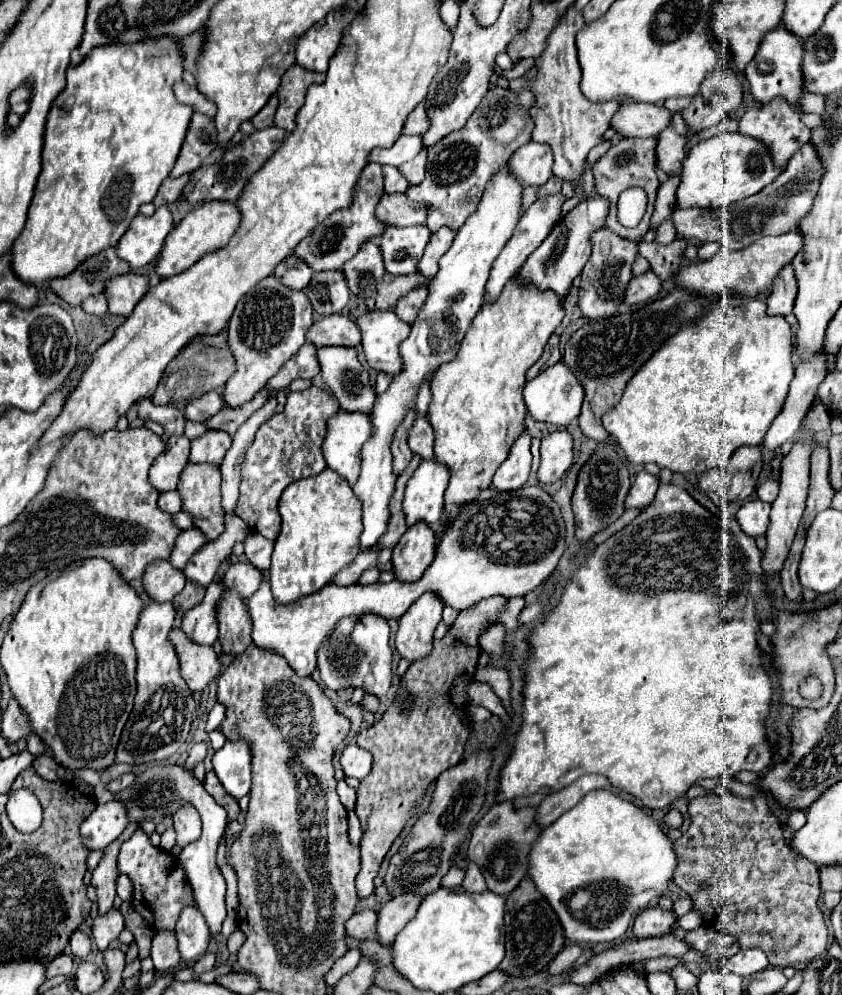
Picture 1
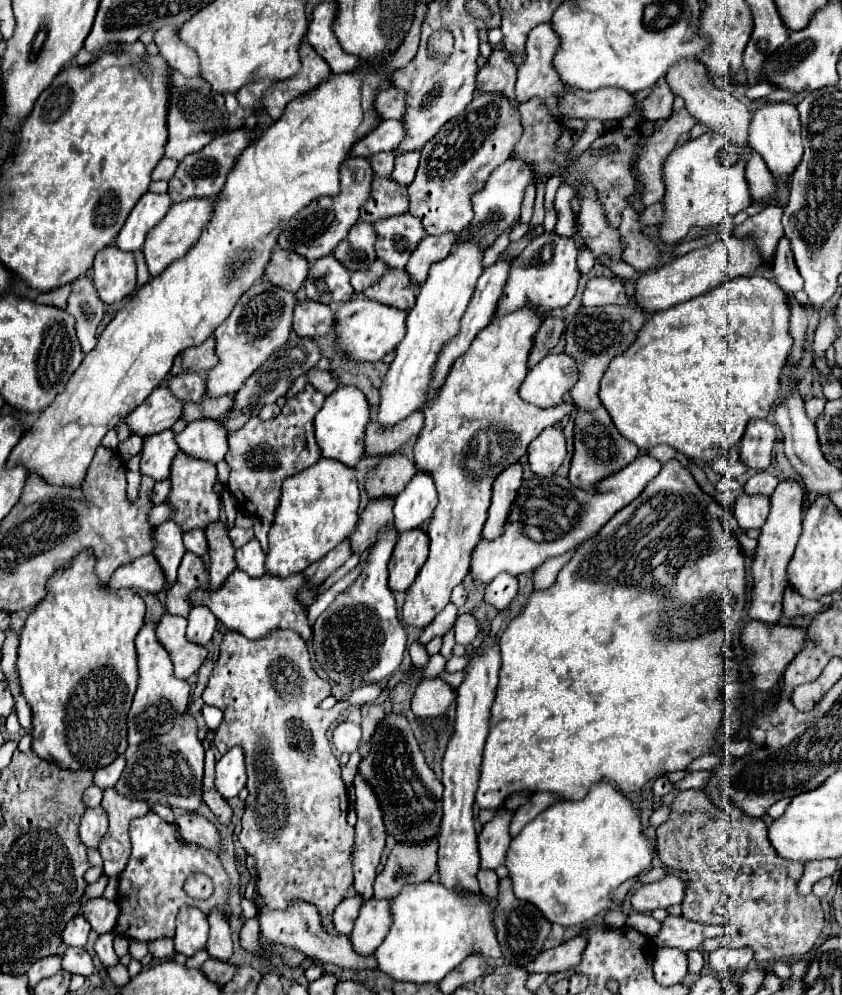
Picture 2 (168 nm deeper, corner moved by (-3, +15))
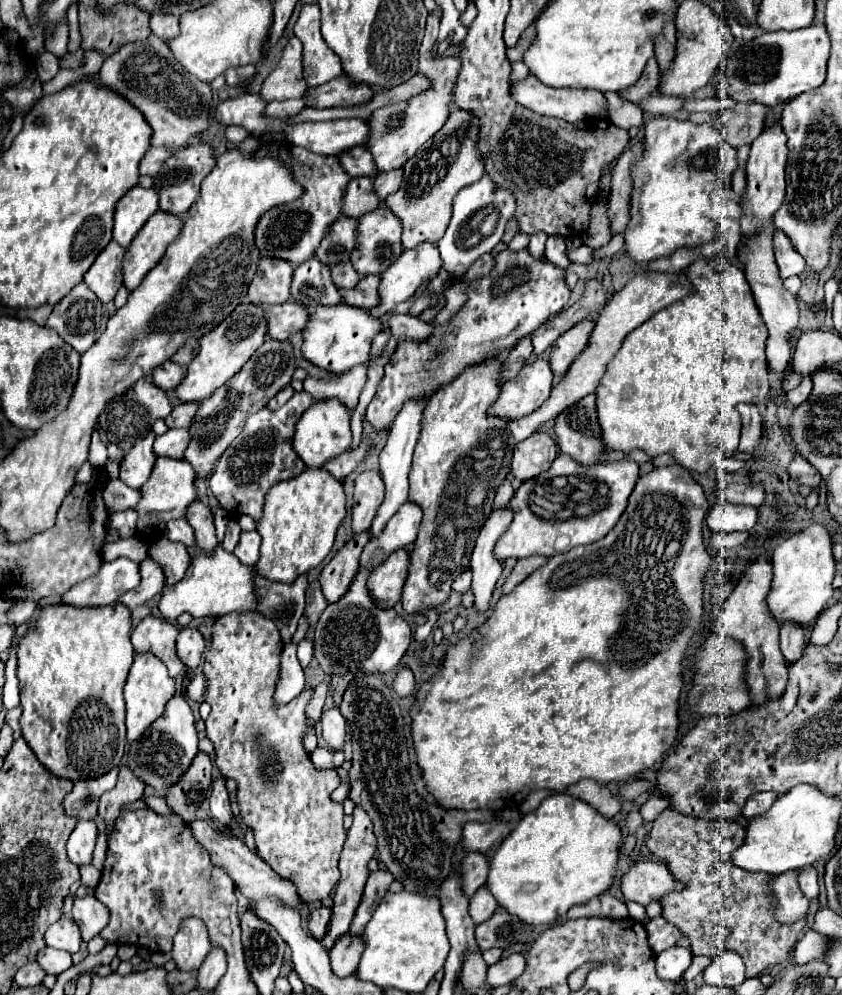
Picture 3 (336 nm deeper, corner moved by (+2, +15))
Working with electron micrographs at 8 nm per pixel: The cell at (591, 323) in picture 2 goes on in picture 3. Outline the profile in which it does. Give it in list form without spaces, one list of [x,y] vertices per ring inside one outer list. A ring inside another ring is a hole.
[[[584,319],[558,337],[550,351],[550,367],[554,373],[566,375],[572,361],[576,361],[578,353],[582,353],[582,349],[586,349],[586,345],[590,343],[590,333],[594,325],[596,323],[592,319]]]

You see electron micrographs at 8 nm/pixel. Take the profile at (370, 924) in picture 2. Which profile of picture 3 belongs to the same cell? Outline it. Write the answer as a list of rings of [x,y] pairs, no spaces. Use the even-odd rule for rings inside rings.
[[[344,933],[334,943],[334,947],[330,949],[330,965],[332,965],[332,971],[338,977],[352,975],[354,969],[358,967],[358,957],[362,957],[362,949],[364,949],[362,933],[358,937],[350,937],[348,933]]]

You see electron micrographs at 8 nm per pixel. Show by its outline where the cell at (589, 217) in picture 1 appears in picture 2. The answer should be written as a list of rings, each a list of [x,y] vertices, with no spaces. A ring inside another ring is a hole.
[[[557,233],[531,239],[531,243],[523,249],[523,253],[511,263],[511,271],[505,281],[503,295],[497,303],[495,315],[501,317],[523,307],[533,307],[539,315],[545,315],[553,309],[569,305],[569,301],[577,291],[577,281],[579,281],[577,255],[579,249],[575,241],[567,237],[559,237]]]

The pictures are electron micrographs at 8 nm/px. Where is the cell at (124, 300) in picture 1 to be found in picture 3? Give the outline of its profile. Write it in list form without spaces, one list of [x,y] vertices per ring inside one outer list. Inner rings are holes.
[[[118,243],[106,245],[106,249],[96,257],[94,265],[86,271],[84,283],[96,293],[102,303],[110,303],[116,291],[122,287],[122,261],[126,249]]]

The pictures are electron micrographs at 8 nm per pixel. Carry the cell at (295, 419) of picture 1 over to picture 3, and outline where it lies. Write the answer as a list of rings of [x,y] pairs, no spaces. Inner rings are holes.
[[[300,391],[294,393],[294,397],[278,411],[258,411],[246,421],[240,437],[222,453],[214,473],[210,475],[210,491],[216,495],[222,507],[228,507],[232,515],[248,513],[254,521],[258,521],[262,517],[268,489],[274,483],[296,477],[304,471],[304,463],[294,451],[292,439],[296,423],[308,405],[312,405],[312,395]]]

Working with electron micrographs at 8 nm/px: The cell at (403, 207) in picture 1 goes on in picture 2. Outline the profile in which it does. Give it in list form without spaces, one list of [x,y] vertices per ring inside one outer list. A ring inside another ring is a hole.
[[[373,177],[373,187],[369,199],[361,205],[359,215],[367,223],[375,223],[383,217],[407,213],[407,193],[405,187],[395,185],[391,179]]]

